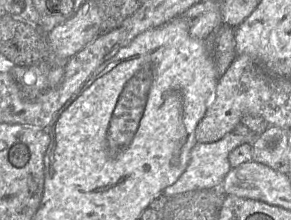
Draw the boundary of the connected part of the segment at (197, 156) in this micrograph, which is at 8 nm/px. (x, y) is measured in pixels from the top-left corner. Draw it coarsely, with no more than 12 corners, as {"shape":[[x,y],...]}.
{"shape":[[233,132],[192,148],[167,198],[220,189],[230,171],[229,154],[257,135]]}

